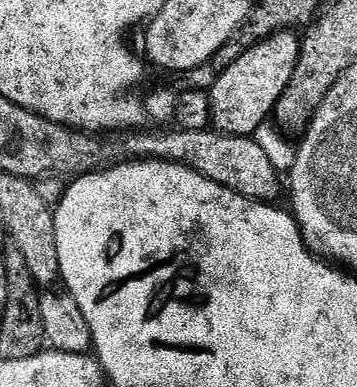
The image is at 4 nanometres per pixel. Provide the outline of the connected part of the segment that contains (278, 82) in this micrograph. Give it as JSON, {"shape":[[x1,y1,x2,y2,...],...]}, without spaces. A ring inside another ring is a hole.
{"shape":[[291,30,280,31,242,53,210,88,211,126,221,135,255,136,256,130,269,122,276,103,290,85,290,77,294,77,294,69,300,60,301,42,299,34]]}

